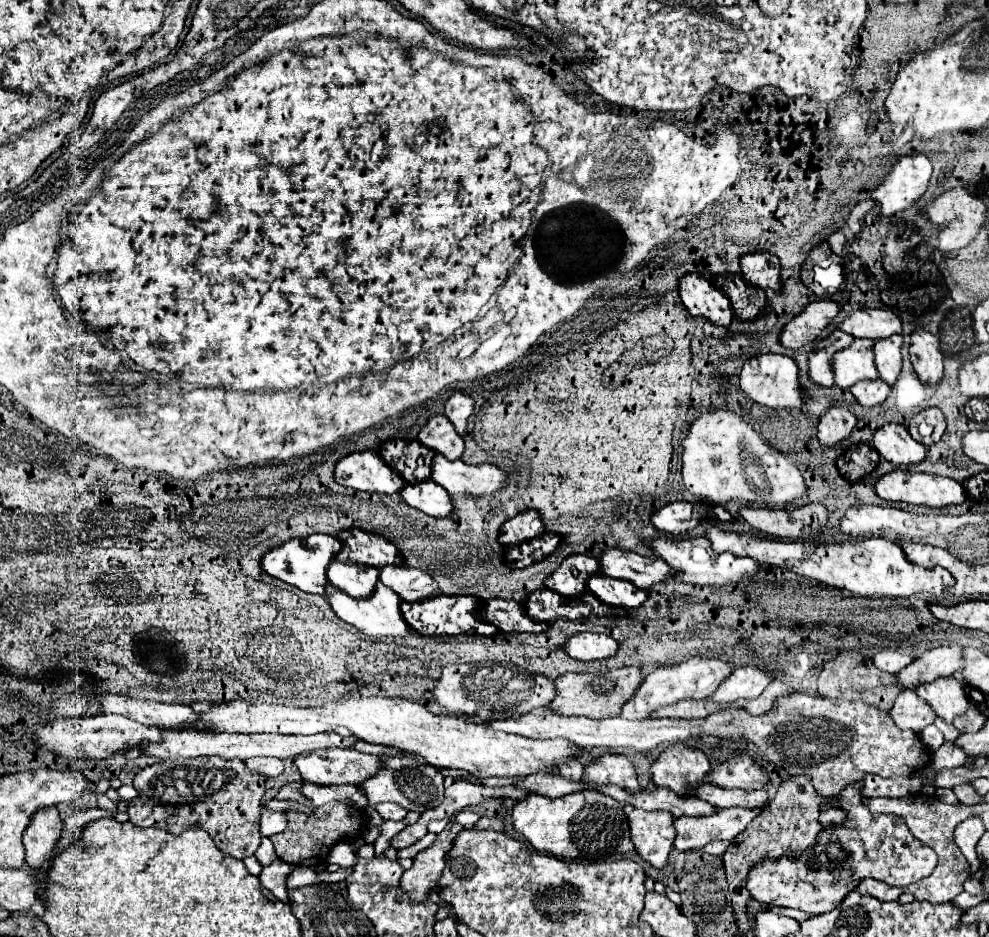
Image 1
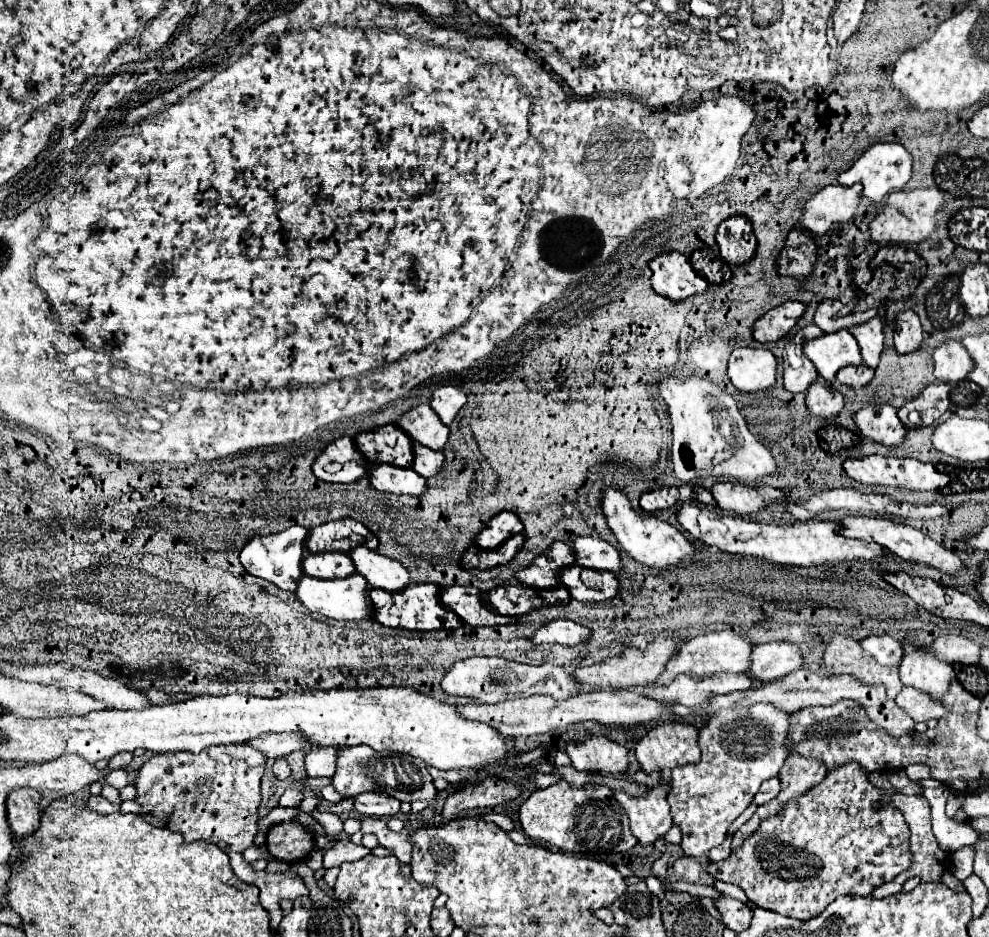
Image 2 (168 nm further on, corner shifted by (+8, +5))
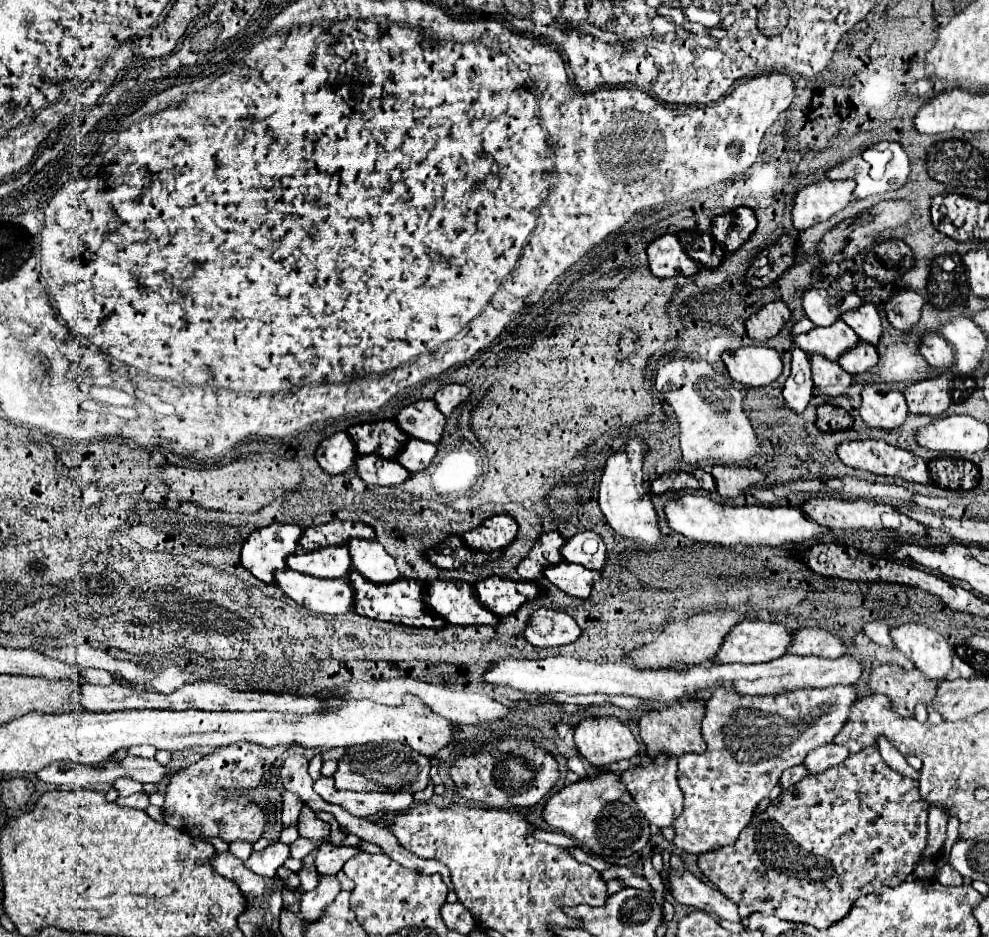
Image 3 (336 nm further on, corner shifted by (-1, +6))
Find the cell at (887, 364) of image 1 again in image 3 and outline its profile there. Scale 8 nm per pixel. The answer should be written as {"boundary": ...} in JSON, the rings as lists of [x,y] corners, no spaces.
{"boundary":[[[864,302],[856,310],[848,310],[848,314],[842,314],[840,318],[858,334],[858,338],[870,344],[878,344],[882,334],[882,322],[874,304]]]}

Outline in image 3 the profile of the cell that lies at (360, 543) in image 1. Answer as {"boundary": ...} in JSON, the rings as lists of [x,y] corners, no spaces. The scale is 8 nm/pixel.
{"boundary":[[[332,520],[328,524],[306,528],[304,534],[300,536],[300,546],[304,550],[318,550],[324,546],[344,546],[348,544],[350,538],[372,540],[374,530],[368,524],[360,524],[360,522],[354,524],[354,522]]]}

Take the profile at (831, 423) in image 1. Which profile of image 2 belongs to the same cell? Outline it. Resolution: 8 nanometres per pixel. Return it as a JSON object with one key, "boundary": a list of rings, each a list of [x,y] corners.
{"boundary":[[[817,379],[809,389],[807,389],[807,399],[805,405],[811,415],[817,417],[837,417],[843,411],[843,395],[839,391],[831,391],[827,387],[825,379]]]}

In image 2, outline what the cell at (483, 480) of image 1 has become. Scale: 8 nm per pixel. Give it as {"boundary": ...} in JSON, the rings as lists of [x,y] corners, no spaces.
{"boundary":[[[413,443],[413,451],[415,451],[415,461],[411,465],[413,471],[417,471],[421,477],[429,479],[435,477],[443,463],[445,463],[445,455],[439,451],[431,451],[429,447],[423,447],[421,443]]]}

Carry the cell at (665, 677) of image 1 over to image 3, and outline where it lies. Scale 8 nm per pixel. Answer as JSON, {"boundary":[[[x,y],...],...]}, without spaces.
{"boundary":[[[744,620],[732,628],[714,656],[718,664],[760,664],[786,654],[792,644],[792,632],[780,622]]]}

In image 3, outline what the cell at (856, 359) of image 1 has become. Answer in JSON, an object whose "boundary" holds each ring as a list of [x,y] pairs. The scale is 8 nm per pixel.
{"boundary":[[[836,320],[828,328],[814,328],[806,334],[794,336],[792,340],[800,350],[810,352],[810,354],[812,352],[824,354],[828,360],[836,362],[842,352],[856,346],[858,336],[854,334],[854,330],[848,324],[844,324],[842,320]]]}

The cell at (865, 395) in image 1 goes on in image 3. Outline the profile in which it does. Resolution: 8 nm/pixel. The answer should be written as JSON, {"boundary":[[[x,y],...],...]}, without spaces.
{"boundary":[[[858,342],[856,348],[844,352],[838,360],[838,364],[850,374],[860,374],[872,368],[876,362],[878,362],[878,354],[870,342]]]}

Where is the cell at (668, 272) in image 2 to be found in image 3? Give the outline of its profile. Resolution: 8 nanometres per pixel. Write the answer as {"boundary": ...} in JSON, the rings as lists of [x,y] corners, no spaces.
{"boundary":[[[664,234],[650,242],[646,254],[650,270],[658,278],[692,276],[698,272],[698,264],[692,258],[688,258],[680,238],[674,234]]]}

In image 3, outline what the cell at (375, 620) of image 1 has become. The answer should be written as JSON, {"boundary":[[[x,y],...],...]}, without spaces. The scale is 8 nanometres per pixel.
{"boundary":[[[278,570],[274,582],[288,598],[320,614],[346,614],[354,608],[354,590],[348,580],[312,578],[294,570]]]}

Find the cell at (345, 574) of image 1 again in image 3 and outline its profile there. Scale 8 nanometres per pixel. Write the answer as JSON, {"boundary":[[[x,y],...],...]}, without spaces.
{"boundary":[[[328,546],[320,550],[298,550],[288,556],[288,568],[314,578],[346,578],[352,570],[352,560],[346,546]]]}

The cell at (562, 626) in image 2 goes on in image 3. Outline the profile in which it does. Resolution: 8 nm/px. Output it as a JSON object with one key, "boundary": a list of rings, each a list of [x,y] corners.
{"boundary":[[[538,608],[536,612],[530,614],[530,620],[522,636],[532,646],[548,648],[548,646],[562,646],[574,642],[580,636],[580,628],[574,622],[574,618],[568,616],[566,612]]]}

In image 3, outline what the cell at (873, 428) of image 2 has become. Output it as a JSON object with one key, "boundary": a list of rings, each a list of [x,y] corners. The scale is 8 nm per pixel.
{"boundary":[[[868,386],[862,390],[860,416],[870,428],[892,430],[892,428],[900,426],[908,416],[908,406],[906,406],[904,394],[900,390],[878,392]]]}

